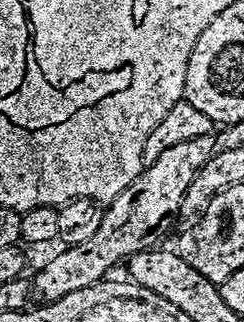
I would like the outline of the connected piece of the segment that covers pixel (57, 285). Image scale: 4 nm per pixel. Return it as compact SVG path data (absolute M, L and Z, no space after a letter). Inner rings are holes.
M212 135L198 137L194 141L182 141L182 145L174 145L171 149L166 149L158 157L158 161L147 164L141 171L138 178L118 197L114 197L112 202L104 207L102 225L98 225L94 237L90 241L80 243L76 247L65 246L64 251L60 251L34 279L34 291L41 295L41 300L51 301L66 297L66 293L78 293L78 289L86 289L90 285L101 282L104 275L111 267L116 267L127 261L131 255L139 251L147 251L155 248L156 243L164 234L168 227L164 222L173 215L179 216L182 197L186 189L190 189L190 181L210 161L214 154L214 141Z

